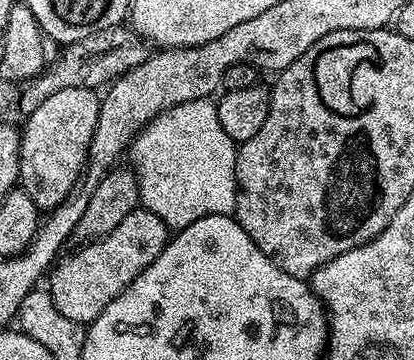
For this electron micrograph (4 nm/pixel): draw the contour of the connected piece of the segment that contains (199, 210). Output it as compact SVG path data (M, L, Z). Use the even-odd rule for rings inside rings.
M212 98L196 99L195 101L180 103L179 105L172 107L169 111L157 115L142 131L138 131L127 152L128 158L133 158L131 167L137 175L138 189L140 191L140 206L144 208L144 210L159 216L165 223L165 226L172 229L174 232L181 231L187 225L199 221L201 217L233 215L237 210L237 148L238 144L234 143L233 139L227 133L227 129L223 129L223 121L217 112L217 104Z

